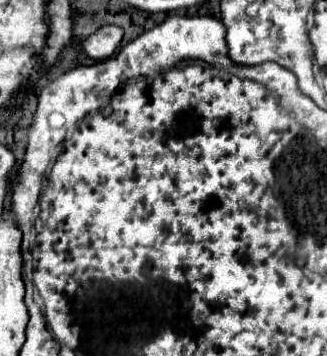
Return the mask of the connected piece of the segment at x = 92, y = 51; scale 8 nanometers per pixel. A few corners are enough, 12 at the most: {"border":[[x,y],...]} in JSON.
{"border":[[103,26],[83,50],[93,60],[107,60],[123,40],[119,26]]}

